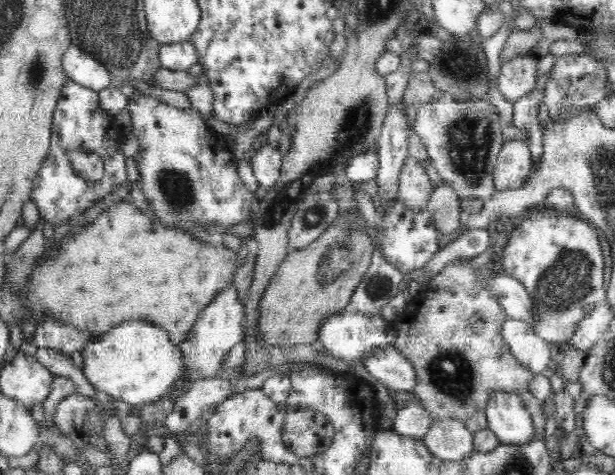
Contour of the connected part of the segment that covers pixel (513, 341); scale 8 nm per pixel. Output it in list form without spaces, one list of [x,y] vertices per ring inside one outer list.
[[[509,319],[504,323],[502,337],[521,364],[528,365],[537,375],[546,373],[552,345],[537,336],[531,323]]]

